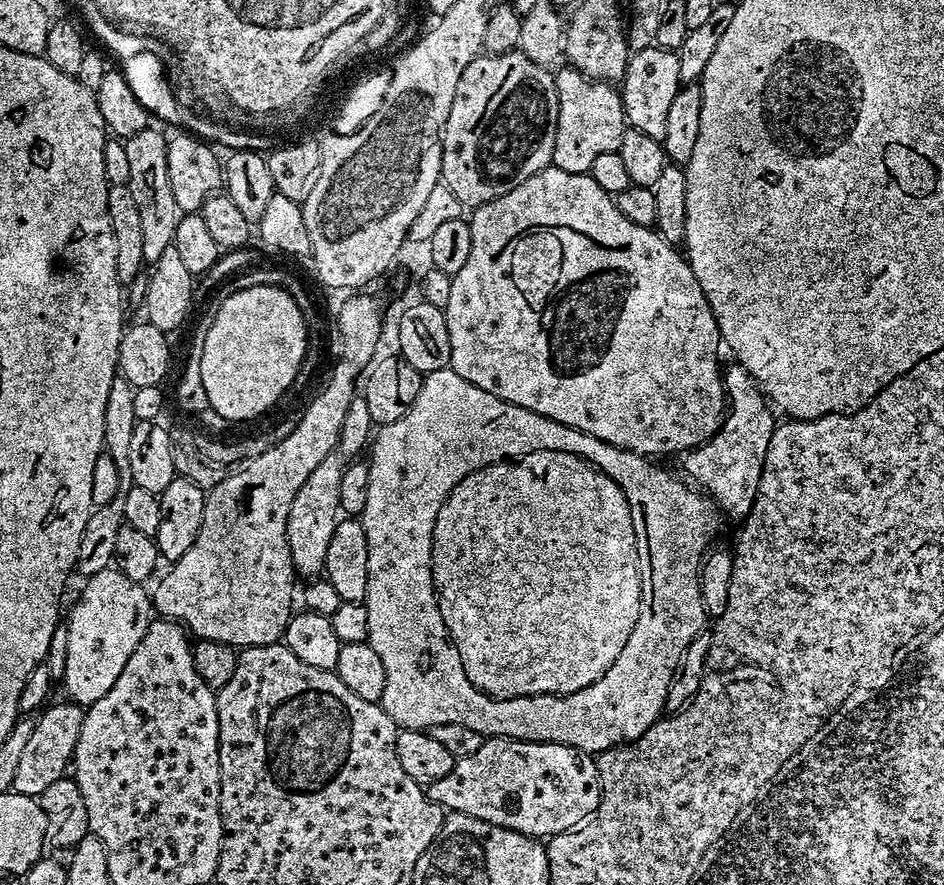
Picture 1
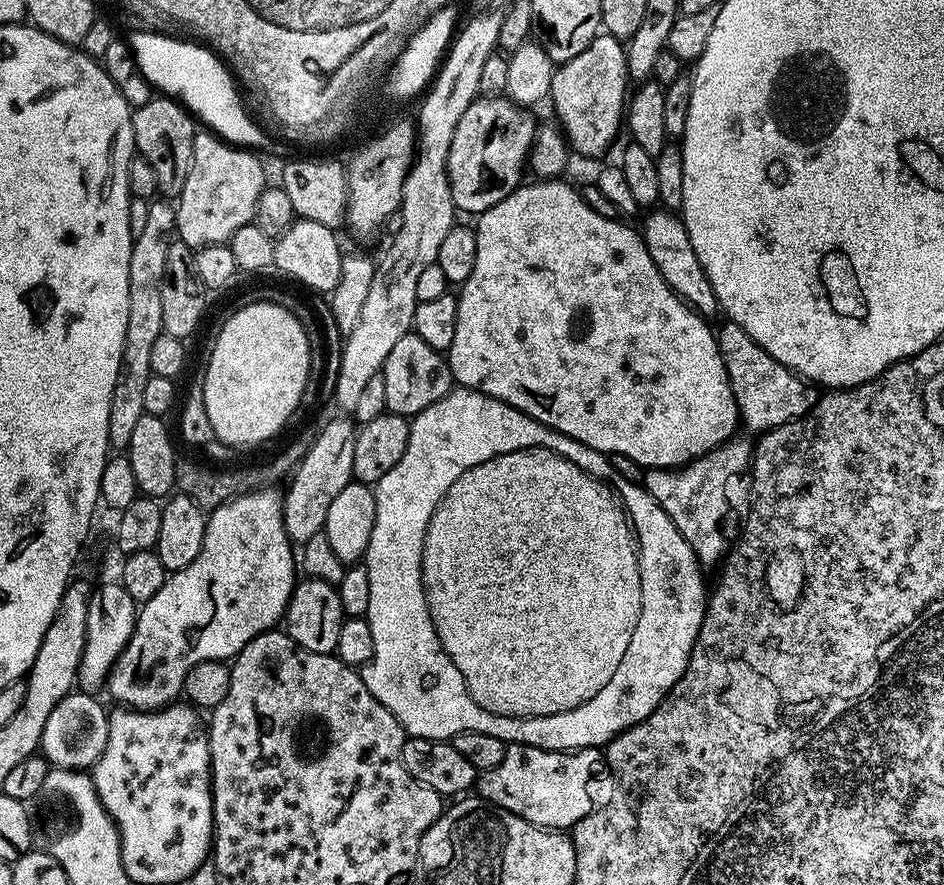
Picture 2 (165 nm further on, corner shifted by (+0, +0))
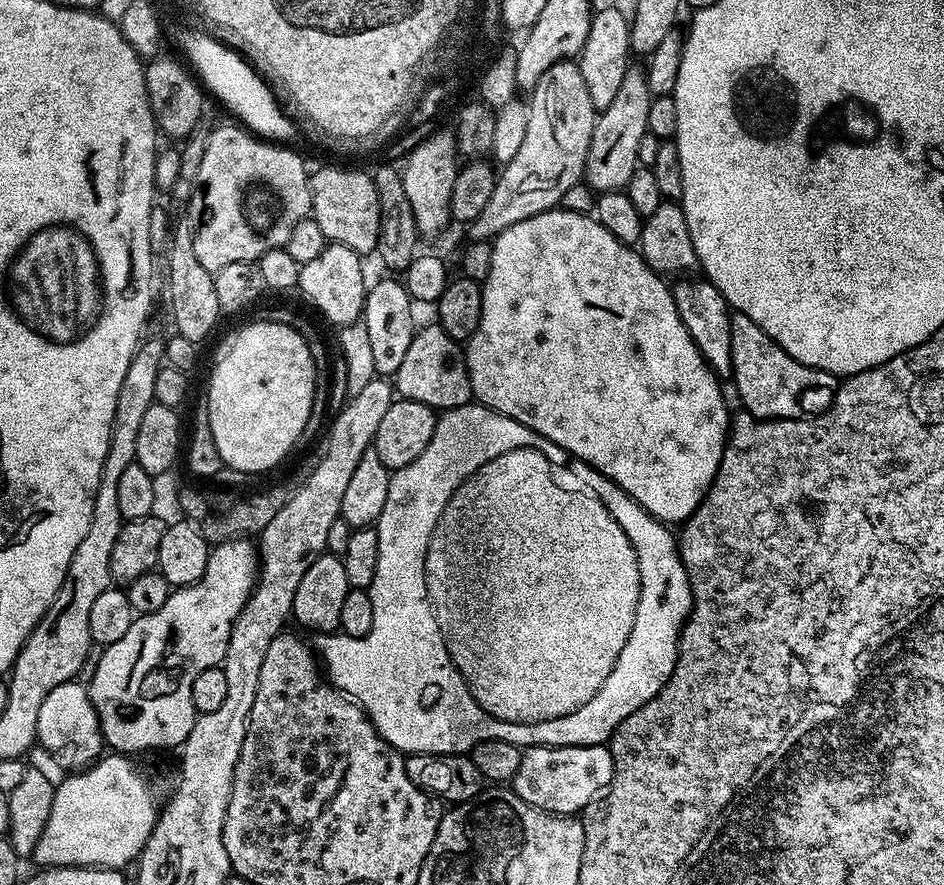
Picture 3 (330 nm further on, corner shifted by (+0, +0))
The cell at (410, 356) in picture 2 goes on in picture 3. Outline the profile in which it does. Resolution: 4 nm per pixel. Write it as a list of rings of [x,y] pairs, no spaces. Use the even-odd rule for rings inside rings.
[[[432,322],[429,328],[424,328],[421,332],[419,329],[413,335],[410,350],[406,350],[406,358],[402,358],[402,366],[398,366],[394,377],[395,391],[405,400],[422,402],[437,410],[461,408],[473,399],[468,363],[464,360],[464,354],[465,349],[462,347],[461,341],[455,340],[450,334],[446,334],[446,330],[440,327],[439,323]]]

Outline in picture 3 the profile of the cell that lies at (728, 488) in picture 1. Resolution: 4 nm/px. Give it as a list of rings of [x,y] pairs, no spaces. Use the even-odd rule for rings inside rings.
[[[738,311],[732,313],[732,325],[730,326],[730,338],[732,339],[732,374],[731,383],[736,383],[736,392],[740,395],[743,411],[749,412],[757,420],[799,420],[819,416],[834,402],[838,377],[821,368],[811,368],[786,354],[778,342],[774,342],[746,314]]]

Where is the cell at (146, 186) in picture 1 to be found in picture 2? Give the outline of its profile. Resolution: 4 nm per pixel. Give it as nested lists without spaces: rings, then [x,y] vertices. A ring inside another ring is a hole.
[[[153,95],[146,106],[138,106],[132,114],[136,151],[154,170],[156,187],[166,196],[179,195],[194,158],[194,138],[198,131],[197,121],[177,99],[165,95]]]

